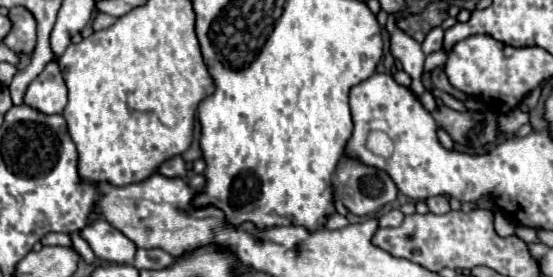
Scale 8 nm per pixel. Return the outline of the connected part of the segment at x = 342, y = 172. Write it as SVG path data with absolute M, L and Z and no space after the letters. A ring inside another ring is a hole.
M342 158L334 174L334 194L352 214L366 216L394 202L398 188L386 172Z

